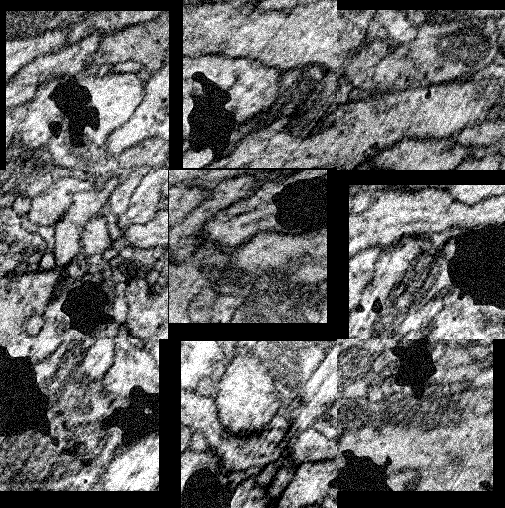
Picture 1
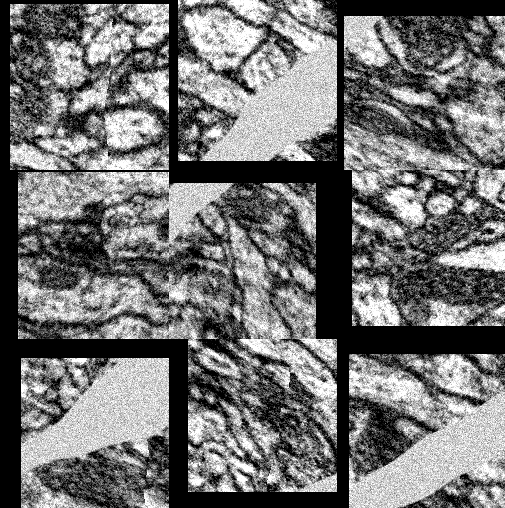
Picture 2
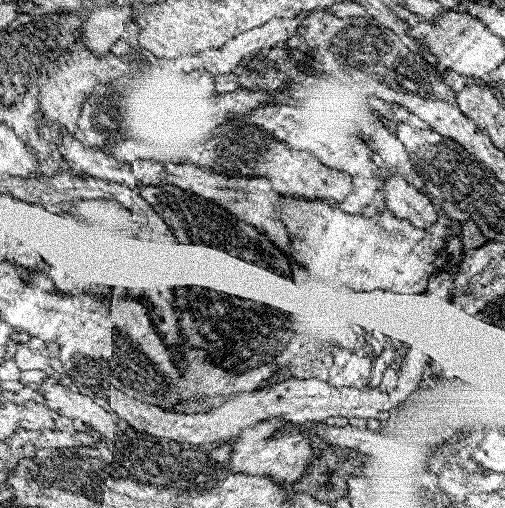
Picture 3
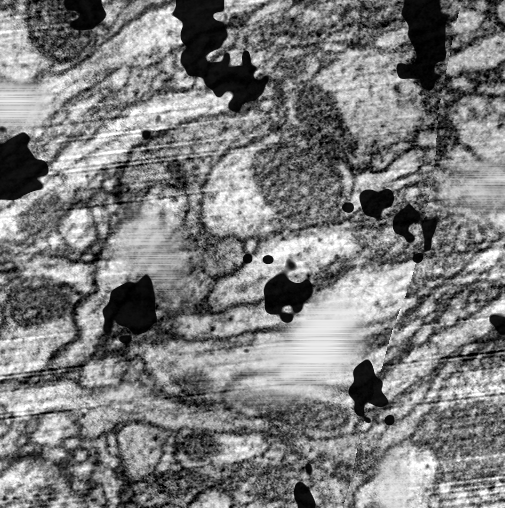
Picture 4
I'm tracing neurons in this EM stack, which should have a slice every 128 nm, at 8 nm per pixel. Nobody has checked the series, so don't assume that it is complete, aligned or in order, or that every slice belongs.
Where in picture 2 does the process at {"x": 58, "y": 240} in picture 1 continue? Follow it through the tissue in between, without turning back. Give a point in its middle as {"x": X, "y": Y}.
{"x": 265, "y": 329}

